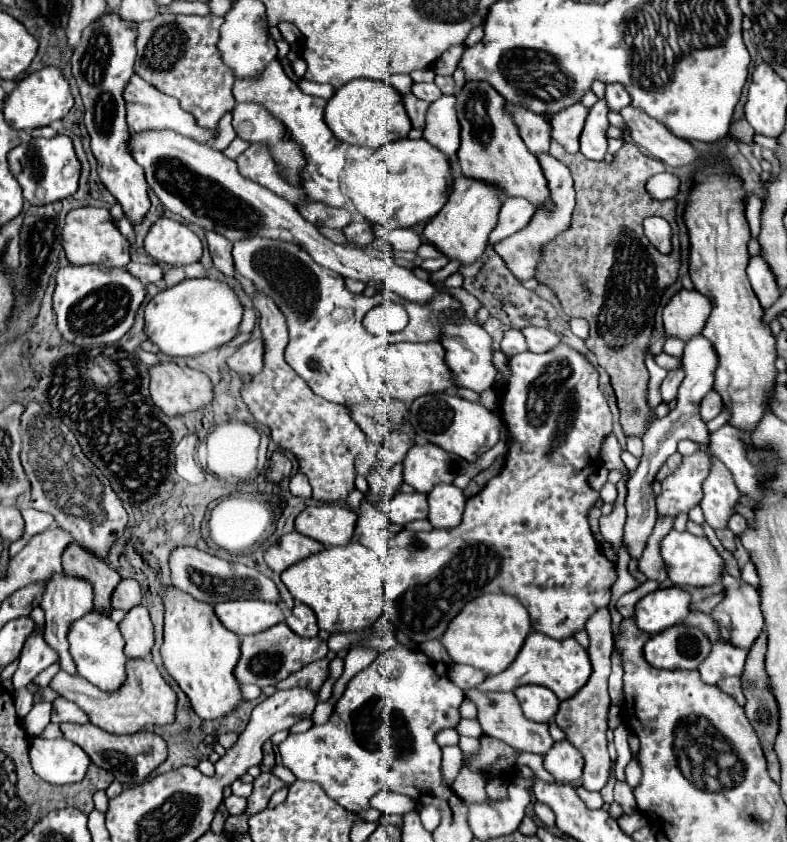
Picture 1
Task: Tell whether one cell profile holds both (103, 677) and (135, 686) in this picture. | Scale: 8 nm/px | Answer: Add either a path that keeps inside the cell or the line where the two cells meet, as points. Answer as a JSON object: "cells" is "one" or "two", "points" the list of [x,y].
{"cells":"two","points":[[78,675],[82,676],[87,682],[97,686],[103,692],[115,693],[120,691],[128,680],[126,671],[128,659]]}

